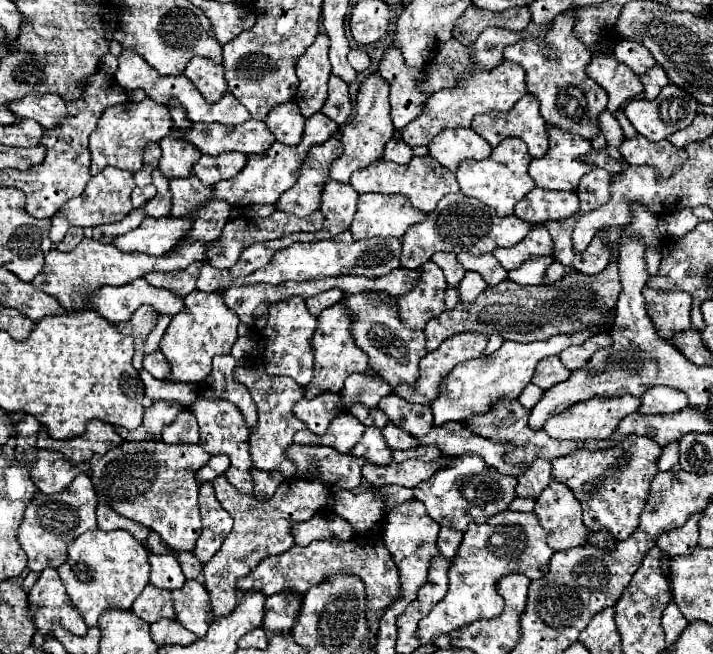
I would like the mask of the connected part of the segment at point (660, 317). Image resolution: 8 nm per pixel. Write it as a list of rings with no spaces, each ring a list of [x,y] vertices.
[[[644,287],[642,295],[646,299],[646,311],[650,313],[650,319],[662,339],[668,339],[672,333],[686,331],[690,327],[692,297],[688,293]]]

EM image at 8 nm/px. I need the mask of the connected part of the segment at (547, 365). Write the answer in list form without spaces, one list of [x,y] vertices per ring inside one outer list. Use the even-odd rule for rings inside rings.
[[[552,355],[552,357],[546,357],[546,359],[540,361],[540,365],[534,371],[532,383],[546,391],[546,389],[550,389],[556,383],[566,381],[568,377],[570,377],[570,369],[566,369],[562,365],[562,361],[560,361],[558,355]]]

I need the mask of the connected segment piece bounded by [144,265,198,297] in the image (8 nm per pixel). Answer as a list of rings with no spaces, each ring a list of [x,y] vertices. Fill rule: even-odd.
[[[190,265],[188,269],[176,271],[176,273],[146,273],[144,279],[154,287],[162,287],[176,293],[178,297],[186,297],[196,289],[198,265]]]

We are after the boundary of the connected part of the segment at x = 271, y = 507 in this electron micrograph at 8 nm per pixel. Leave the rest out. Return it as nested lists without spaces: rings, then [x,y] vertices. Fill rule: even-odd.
[[[224,475],[216,477],[214,489],[216,489],[216,499],[232,515],[234,529],[226,537],[222,549],[204,565],[204,577],[206,577],[206,589],[212,599],[214,617],[226,617],[236,607],[236,591],[238,591],[236,581],[248,575],[264,557],[284,553],[294,545],[294,537],[290,535],[292,525],[308,521],[320,509],[324,509],[328,505],[328,489],[316,479],[312,481],[312,479],[294,477],[282,481],[274,497],[266,503],[260,503],[254,497],[238,491],[228,483]]]

